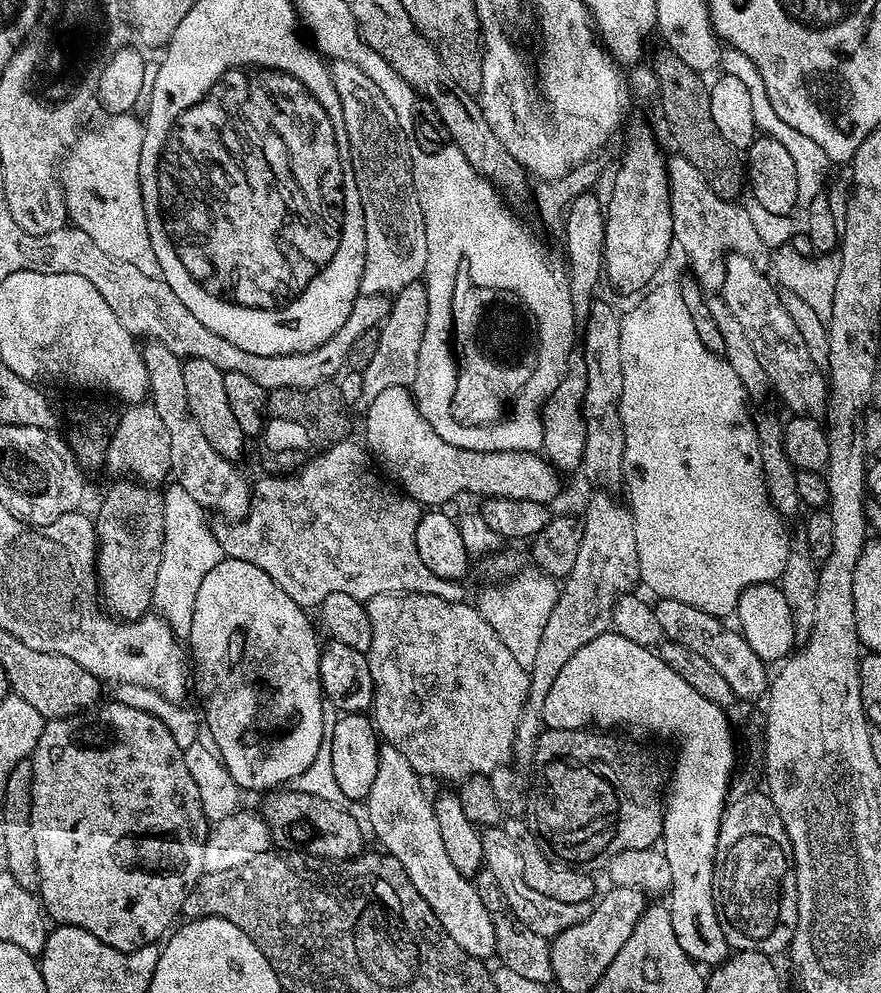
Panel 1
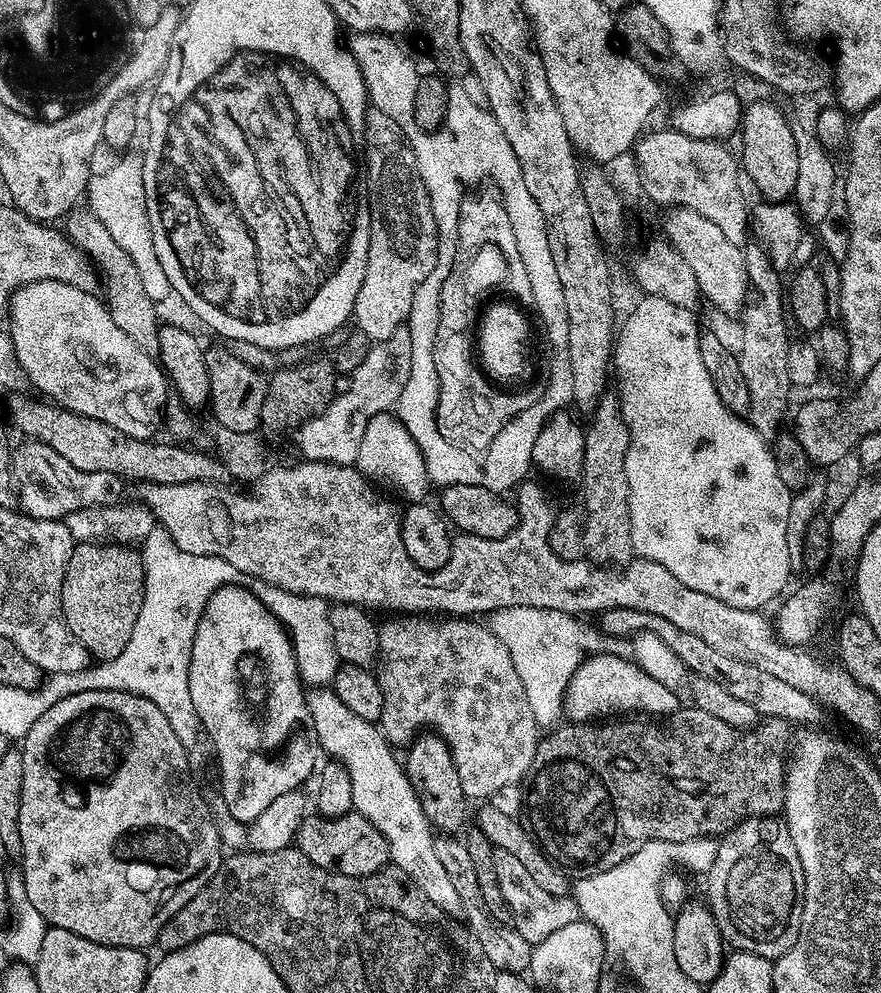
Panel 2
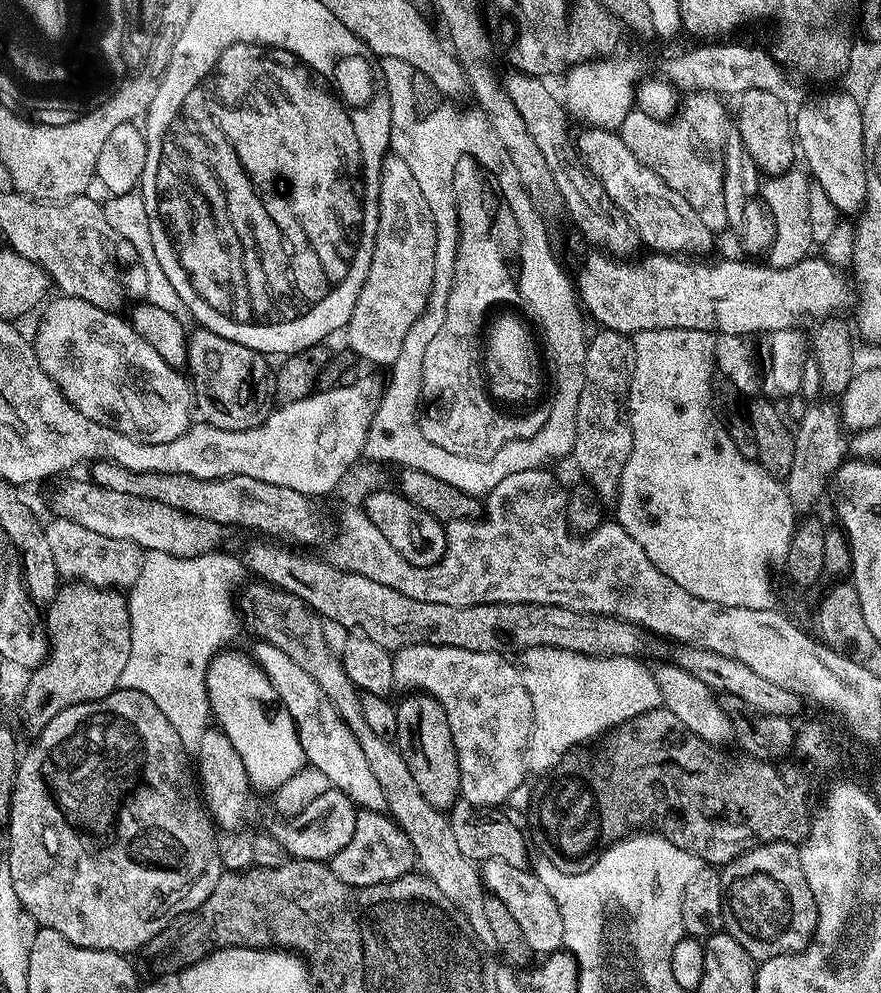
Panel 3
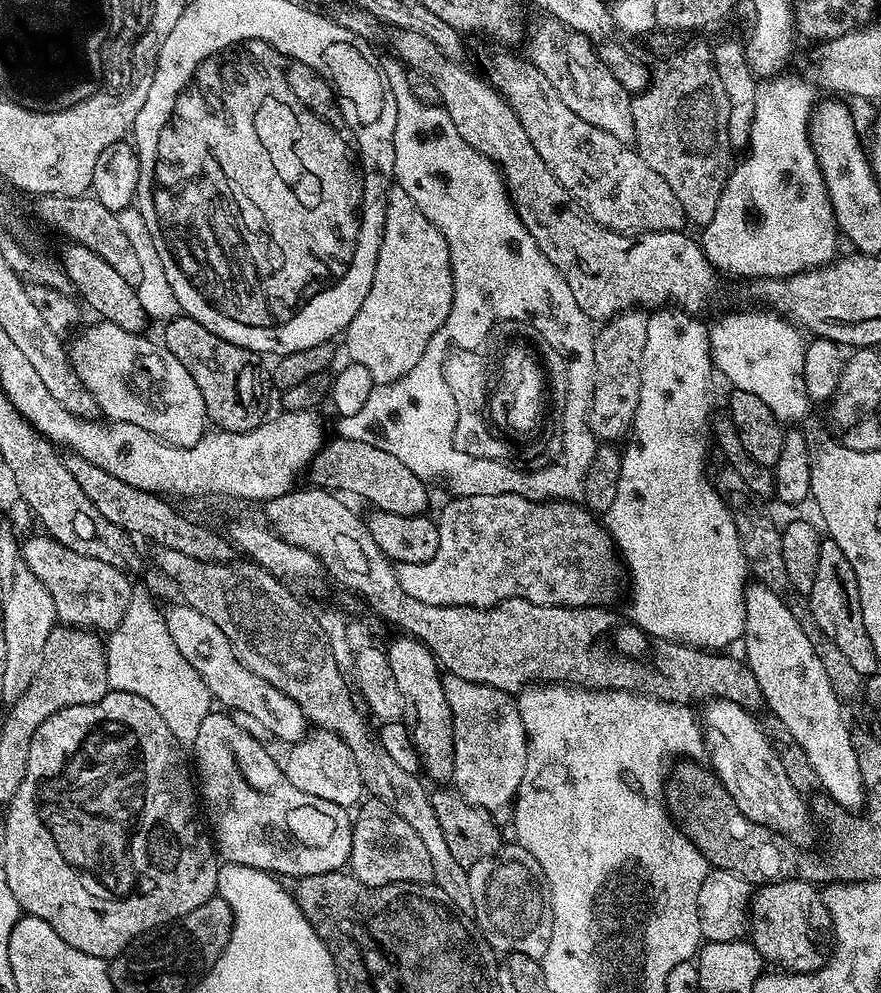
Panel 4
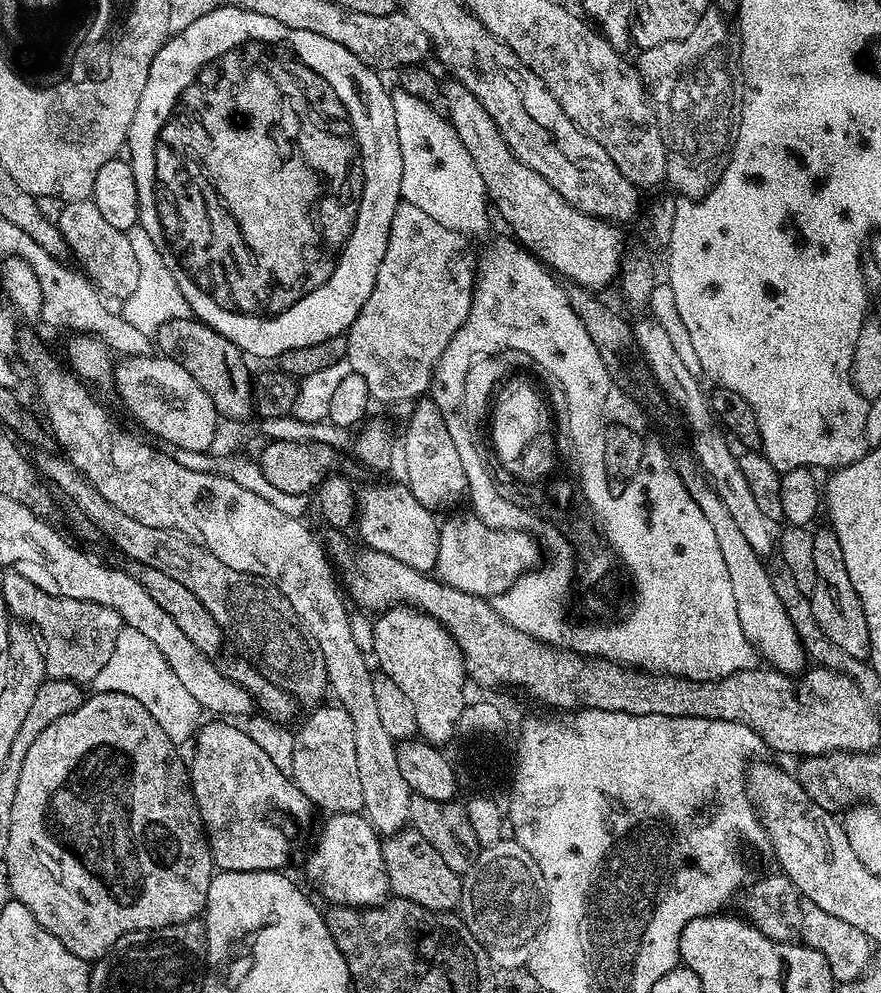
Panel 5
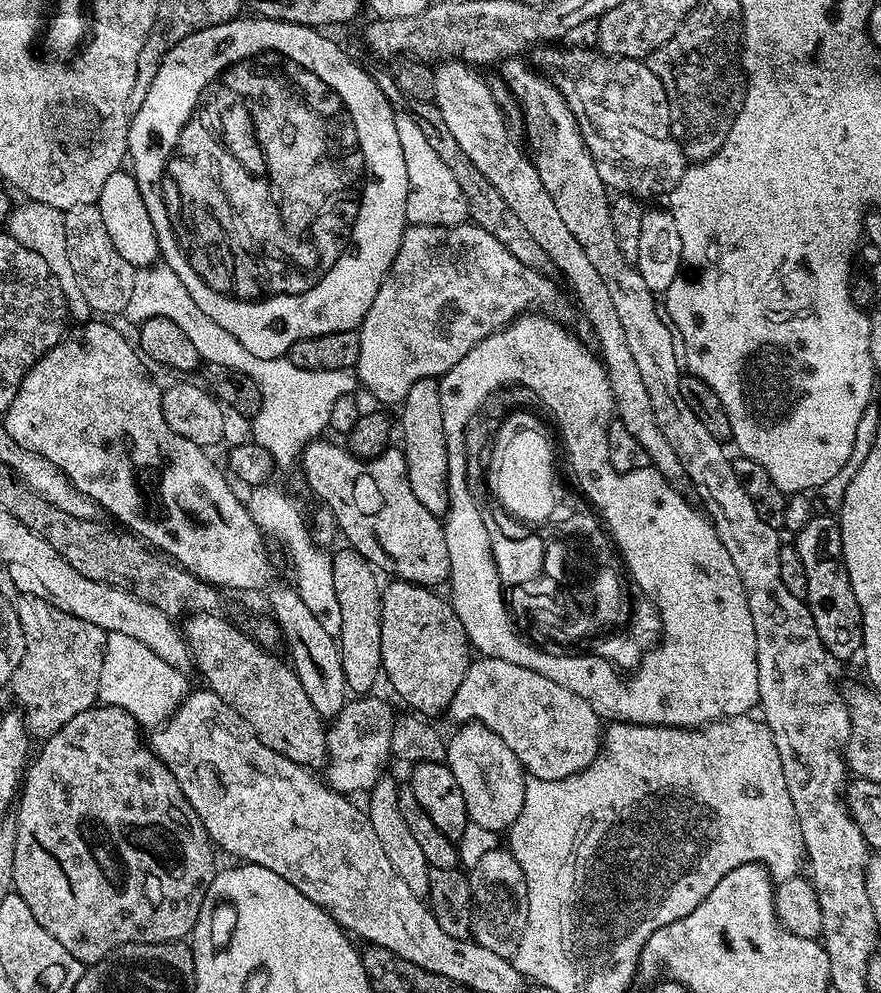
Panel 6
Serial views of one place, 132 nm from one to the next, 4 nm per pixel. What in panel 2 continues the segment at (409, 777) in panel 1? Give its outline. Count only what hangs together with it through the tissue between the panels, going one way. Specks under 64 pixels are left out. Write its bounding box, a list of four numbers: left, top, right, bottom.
[307,687,460,914]

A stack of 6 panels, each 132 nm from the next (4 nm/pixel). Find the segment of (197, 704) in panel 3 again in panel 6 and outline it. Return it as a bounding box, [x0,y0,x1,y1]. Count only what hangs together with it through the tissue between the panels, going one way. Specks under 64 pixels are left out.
[99,633,190,726]

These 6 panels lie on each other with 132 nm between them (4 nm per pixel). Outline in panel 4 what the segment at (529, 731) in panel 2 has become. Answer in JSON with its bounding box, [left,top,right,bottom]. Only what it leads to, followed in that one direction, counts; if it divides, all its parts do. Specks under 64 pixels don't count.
[443,674,528,813]

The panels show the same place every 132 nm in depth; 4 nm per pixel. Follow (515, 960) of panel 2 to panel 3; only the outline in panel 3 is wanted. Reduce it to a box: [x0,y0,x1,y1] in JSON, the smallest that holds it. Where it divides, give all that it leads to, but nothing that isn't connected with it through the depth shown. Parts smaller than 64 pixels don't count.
[243,582,492,940]

